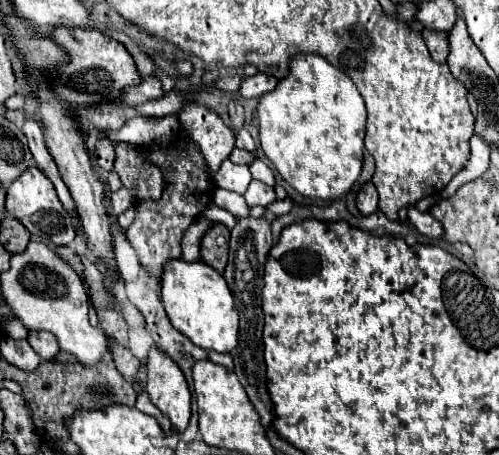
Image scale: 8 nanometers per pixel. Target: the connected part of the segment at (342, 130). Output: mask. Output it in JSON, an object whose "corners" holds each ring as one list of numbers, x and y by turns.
{"corners":[[299,54,291,60,291,72,287,78,279,80,277,88,259,98,257,106,259,136,265,156,273,162,277,172,287,184,291,184,299,194,307,198,335,200,345,198,361,174,363,168,363,136,365,136,365,102,355,88,353,80,331,66,325,58,317,54]]}

